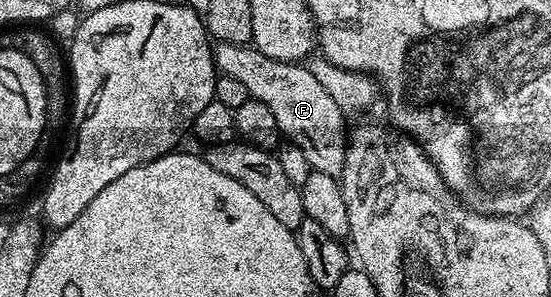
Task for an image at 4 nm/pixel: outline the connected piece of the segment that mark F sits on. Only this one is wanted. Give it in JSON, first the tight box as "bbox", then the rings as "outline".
{"bbox":[213,42,349,177],"outline":[[[219,42],[213,51],[216,69],[224,76],[238,78],[250,90],[251,99],[265,102],[265,106],[273,110],[280,133],[305,153],[314,171],[342,177],[349,143],[347,120],[329,91],[317,82],[307,66],[274,60],[261,54],[254,46],[242,44]]]}

